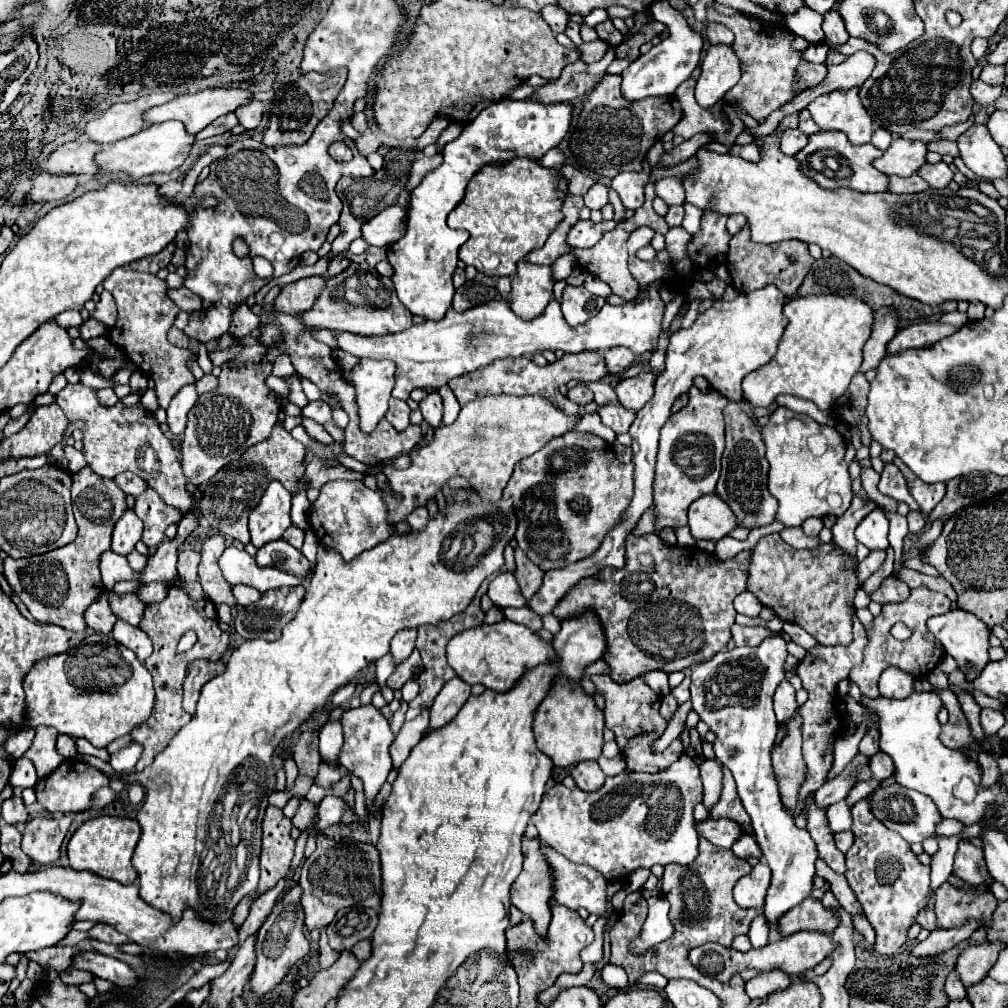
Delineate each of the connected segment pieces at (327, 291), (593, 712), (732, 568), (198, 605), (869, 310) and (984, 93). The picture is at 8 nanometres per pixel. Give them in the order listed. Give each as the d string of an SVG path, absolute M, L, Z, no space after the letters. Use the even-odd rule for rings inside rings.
M351 263L343 273L329 277L317 303L299 317L307 329L321 327L331 331L351 331L357 335L385 335L399 333L413 325L411 313L401 305L393 291L391 279L379 275L369 263Z
M557 679L549 695L535 711L533 733L537 747L553 759L555 767L571 767L589 759L597 761L603 747L603 729L603 711L597 709L595 701L587 697L581 687L569 683L567 679Z
M633 535L625 539L627 557L623 569L601 569L593 577L581 579L581 583L569 589L569 595L557 603L553 615L557 619L567 619L579 615L583 609L593 609L603 625L607 637L607 653L603 659L611 667L611 677L617 683L627 683L647 671L683 671L695 667L715 653L723 651L731 639L731 625L735 621L733 599L741 593L743 583L743 559L737 553L733 559L719 561L715 555L701 551L697 547L665 545L657 535Z
M177 585L169 587L167 597L161 603L151 603L145 609L145 615L143 615L143 621L139 627L151 637L151 641L155 645L155 651L145 661L145 667L153 675L153 687L155 687L157 701L155 701L151 717L143 725L139 725L135 731L131 731L133 741L141 743L141 747L143 747L141 759L135 765L135 773L141 773L147 765L151 765L155 753L161 753L167 747L167 743L179 733L179 729L191 721L191 715L185 713L185 709L181 707L181 699L183 699L181 683L183 683L183 677L187 673L189 663L193 663L197 659L219 661L229 647L229 633L221 631L219 621L217 621L217 613L215 613L215 605L209 603L209 599L201 599L201 601L191 599L187 595L187 591ZM189 629L195 631L199 639L191 651L179 653L177 643L183 637L183 633L187 633Z
M809 295L785 303L783 315L789 323L777 355L743 379L743 397L767 407L779 393L789 393L813 401L819 409L829 409L861 367L861 351L869 339L875 309L855 295Z
M973 81L973 85L971 85L971 95L975 97L977 103L983 105L981 111L975 115L975 123L985 123L985 121L987 121L987 115L989 115L991 111L995 111L995 109L993 109L993 101L1001 95L1001 91L1003 91L1001 85L993 85L993 87L991 87L991 85L983 83L983 81Z

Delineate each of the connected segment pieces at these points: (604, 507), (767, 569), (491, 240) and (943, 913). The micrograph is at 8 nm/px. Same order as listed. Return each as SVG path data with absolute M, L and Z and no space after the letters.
M569 431L551 439L537 455L525 457L517 463L509 483L505 485L503 499L513 501L513 509L517 515L517 545L525 551L525 555L543 571L561 569L569 563L577 563L587 559L601 547L605 535L617 527L625 509L629 507L633 497L633 465L621 463L609 445L591 433Z
M769 535L761 539L753 549L747 589L755 593L763 605L771 607L777 617L801 625L821 645L849 645L853 641L853 631L851 631L853 615L855 615L853 597L855 597L855 591L859 589L857 559L851 555L845 555L845 551L841 551L839 547L833 547L831 543L821 543L821 547L797 551L791 545L787 545L779 535Z
M511 159L501 165L485 165L469 181L465 197L449 213L451 229L465 229L471 237L461 245L459 259L485 275L513 275L517 261L545 245L553 227L561 223L561 203L567 197L567 181L559 169L545 169L533 159Z
M943 883L935 891L935 915L939 929L961 927L965 919L981 919L981 929L989 929L995 907L997 899L989 891L967 895L951 883Z

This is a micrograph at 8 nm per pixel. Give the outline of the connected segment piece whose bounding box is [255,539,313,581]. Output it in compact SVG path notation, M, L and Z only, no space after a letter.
M283 539L261 547L255 559L259 567L279 567L281 571L289 571L289 575L301 575L305 581L309 581L313 575L313 565L305 559L305 555Z

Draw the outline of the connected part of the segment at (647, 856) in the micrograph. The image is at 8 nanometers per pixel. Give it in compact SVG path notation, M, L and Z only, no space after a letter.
M683 753L671 767L657 773L619 773L615 777L607 777L605 785L597 791L581 791L567 789L565 785L555 785L543 795L541 807L533 815L533 823L539 831L541 843L553 847L561 855L565 855L573 863L589 865L603 873L607 881L625 883L639 867L651 869L655 863L659 865L685 865L697 859L699 835L695 829L693 809L703 799L703 783L699 777L699 765L693 757Z

